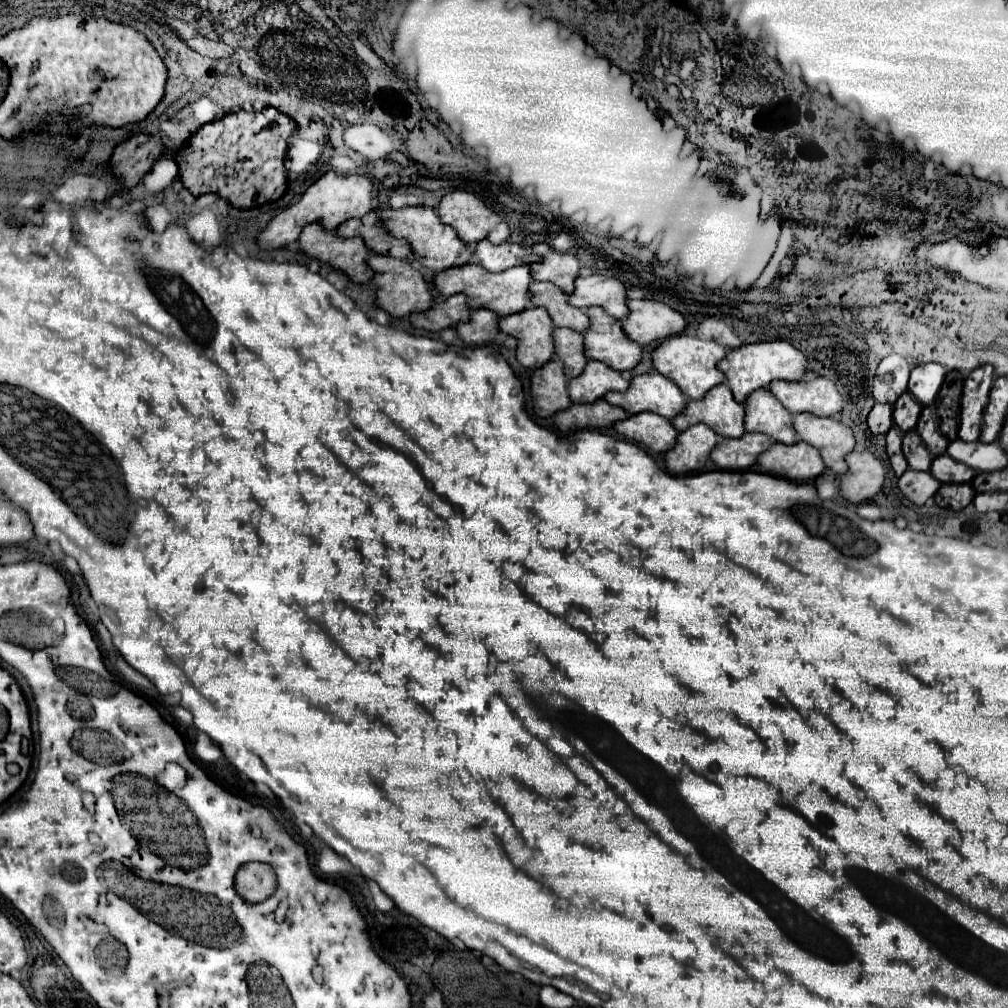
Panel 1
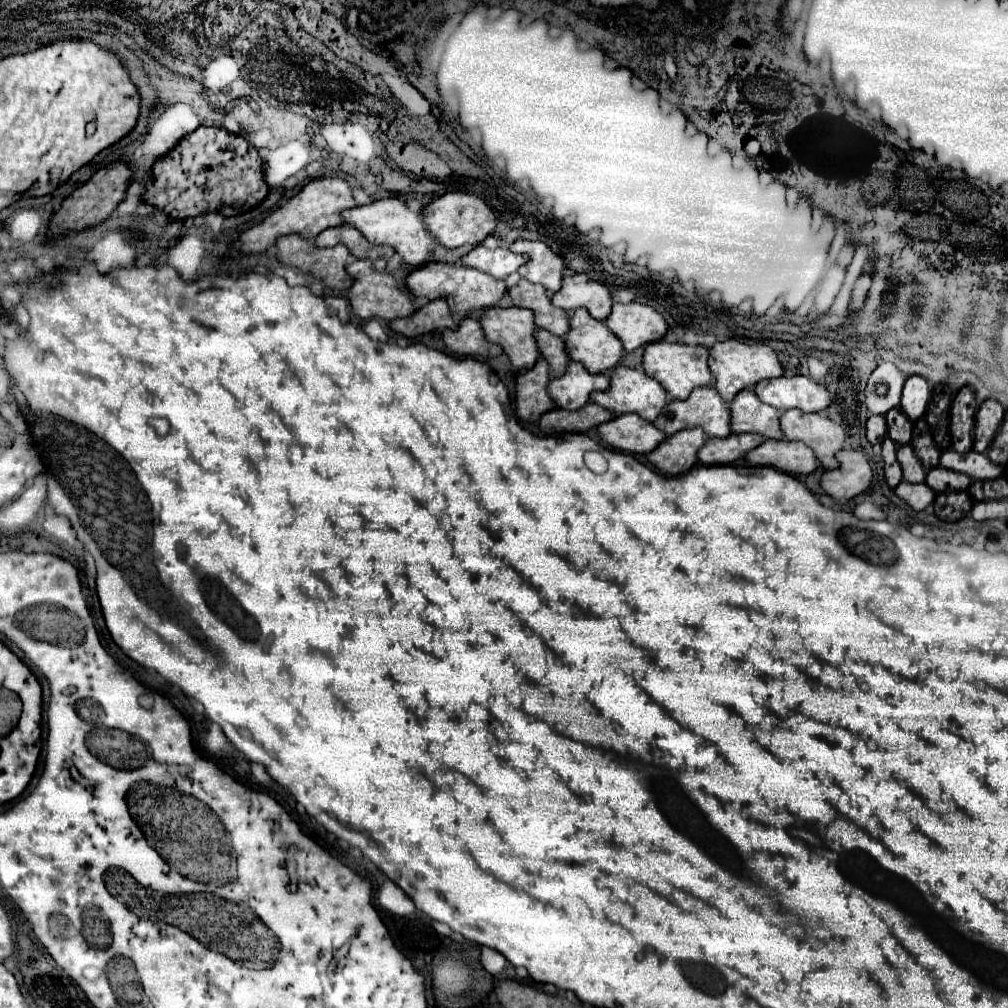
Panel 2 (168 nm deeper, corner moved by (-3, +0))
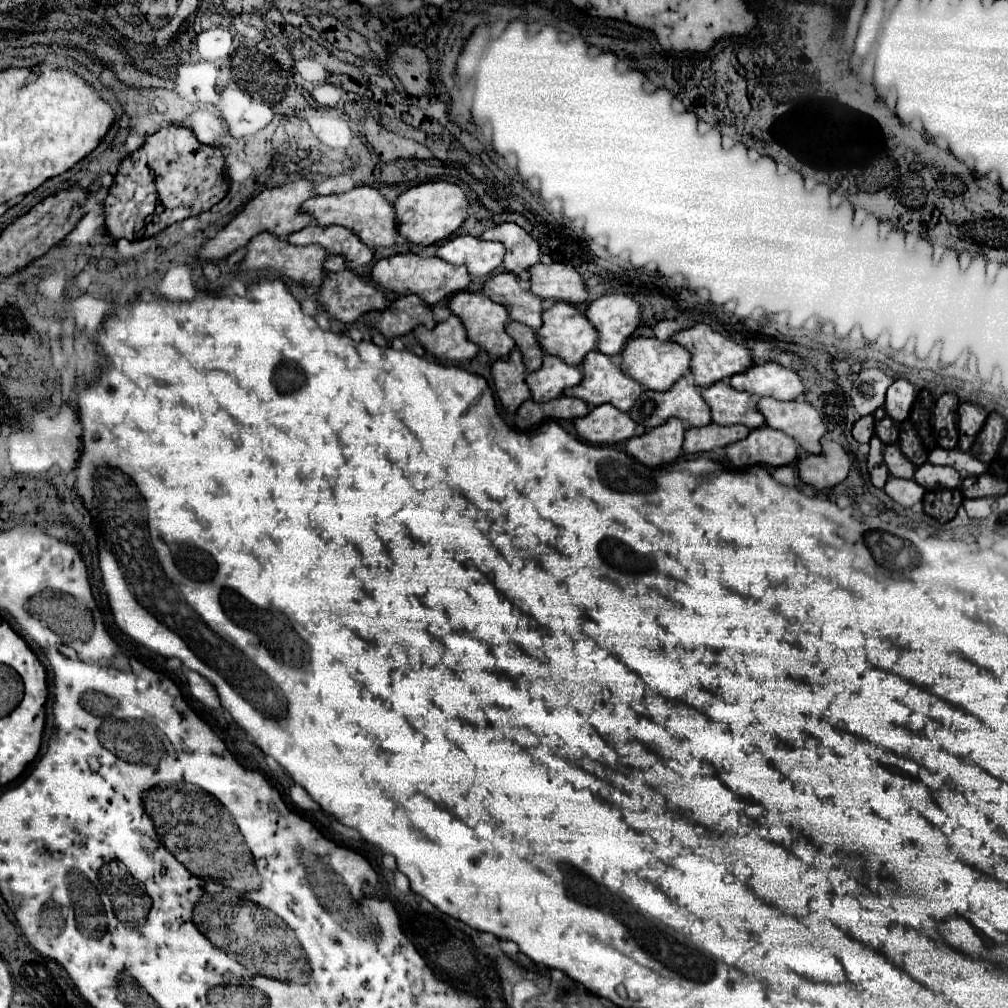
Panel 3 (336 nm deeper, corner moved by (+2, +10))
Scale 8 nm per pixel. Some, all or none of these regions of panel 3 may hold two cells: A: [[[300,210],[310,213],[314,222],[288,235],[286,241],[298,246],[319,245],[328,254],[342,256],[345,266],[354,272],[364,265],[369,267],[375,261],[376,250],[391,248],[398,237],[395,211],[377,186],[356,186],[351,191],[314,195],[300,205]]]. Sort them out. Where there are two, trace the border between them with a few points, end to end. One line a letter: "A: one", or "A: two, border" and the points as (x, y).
A: two, border (314, 222), (324, 226), (332, 224), (344, 226), (375, 250)

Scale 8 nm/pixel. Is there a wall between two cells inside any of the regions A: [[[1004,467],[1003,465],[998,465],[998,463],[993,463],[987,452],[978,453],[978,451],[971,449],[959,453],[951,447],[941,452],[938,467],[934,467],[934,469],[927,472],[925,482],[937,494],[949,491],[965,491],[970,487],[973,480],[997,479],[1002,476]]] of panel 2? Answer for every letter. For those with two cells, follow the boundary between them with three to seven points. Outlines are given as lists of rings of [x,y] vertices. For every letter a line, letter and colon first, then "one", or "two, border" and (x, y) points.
A: two, border (939, 463), (941, 466), (963, 472), (972, 480)

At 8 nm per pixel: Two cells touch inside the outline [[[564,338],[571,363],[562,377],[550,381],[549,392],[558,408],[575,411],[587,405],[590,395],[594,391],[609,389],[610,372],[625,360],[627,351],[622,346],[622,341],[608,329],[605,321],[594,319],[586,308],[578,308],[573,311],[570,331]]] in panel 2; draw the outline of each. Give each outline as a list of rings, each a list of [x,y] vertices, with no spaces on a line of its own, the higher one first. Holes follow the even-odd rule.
[[[578,308],[573,311],[570,319],[570,331],[564,338],[570,360],[582,363],[591,373],[610,373],[621,364],[621,361],[625,360],[625,355],[627,355],[622,341],[608,329],[605,321],[594,319],[586,308]]]
[[[571,361],[562,377],[550,381],[549,392],[558,408],[575,411],[587,405],[594,391],[609,387],[610,373],[591,373],[582,363]]]

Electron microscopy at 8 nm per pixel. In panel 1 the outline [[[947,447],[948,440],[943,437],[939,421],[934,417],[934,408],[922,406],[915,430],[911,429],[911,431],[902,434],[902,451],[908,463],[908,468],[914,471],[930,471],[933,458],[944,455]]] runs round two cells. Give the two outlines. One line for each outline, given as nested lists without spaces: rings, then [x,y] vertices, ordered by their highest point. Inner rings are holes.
[[[922,406],[915,431],[917,431],[924,447],[927,447],[932,457],[939,457],[939,455],[945,454],[948,440],[943,437],[939,421],[934,417],[934,408],[932,406]]]
[[[911,429],[902,434],[903,456],[908,463],[908,468],[914,471],[930,471],[933,458],[917,431]]]

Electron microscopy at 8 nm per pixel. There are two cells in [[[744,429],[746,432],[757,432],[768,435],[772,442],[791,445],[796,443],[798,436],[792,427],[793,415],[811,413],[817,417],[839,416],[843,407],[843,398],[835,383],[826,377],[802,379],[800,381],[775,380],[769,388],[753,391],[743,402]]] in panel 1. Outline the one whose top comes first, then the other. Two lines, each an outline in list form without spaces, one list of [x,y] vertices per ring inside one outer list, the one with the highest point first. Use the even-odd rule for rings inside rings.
[[[826,377],[809,381],[775,380],[768,390],[793,415],[811,413],[817,417],[837,417],[842,411],[843,398],[835,383]]]
[[[768,388],[753,391],[743,402],[744,429],[768,435],[772,442],[791,445],[798,436],[792,427],[793,414],[789,413]]]

